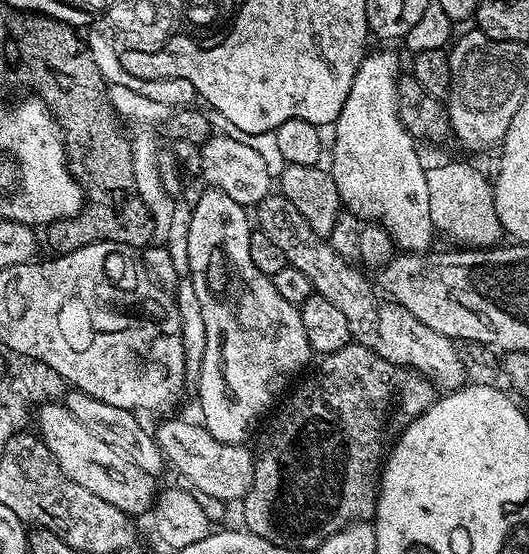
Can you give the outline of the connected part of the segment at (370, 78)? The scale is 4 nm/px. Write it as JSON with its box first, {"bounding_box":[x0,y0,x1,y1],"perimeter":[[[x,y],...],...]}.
{"bounding_box":[331,50,435,253],"perimeter":[[[370,50],[365,56],[365,60],[359,65],[359,69],[355,73],[355,81],[351,81],[351,93],[347,93],[347,101],[343,101],[343,109],[339,113],[336,123],[332,124],[333,131],[333,167],[331,166],[331,174],[335,181],[335,189],[339,189],[339,197],[341,198],[341,206],[344,210],[350,211],[352,215],[356,215],[362,221],[377,221],[381,226],[387,229],[387,233],[391,233],[394,244],[402,252],[405,253],[425,253],[434,246],[433,235],[435,236],[435,228],[431,221],[431,201],[427,193],[427,170],[426,164],[421,164],[421,155],[416,151],[415,140],[413,136],[407,133],[407,129],[403,125],[403,121],[399,121],[399,109],[397,108],[397,81],[399,78],[399,70],[397,71],[397,55],[393,51],[373,51]]]}

